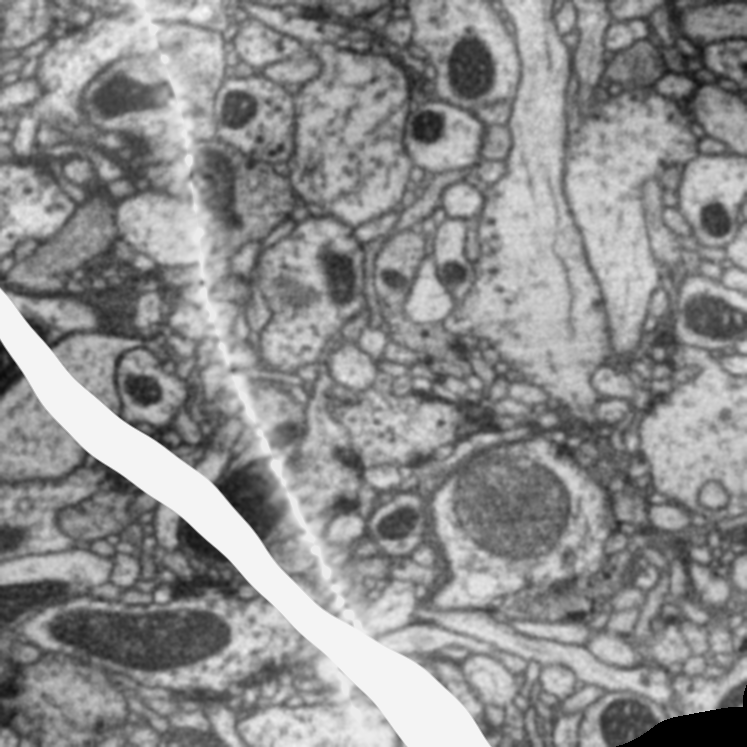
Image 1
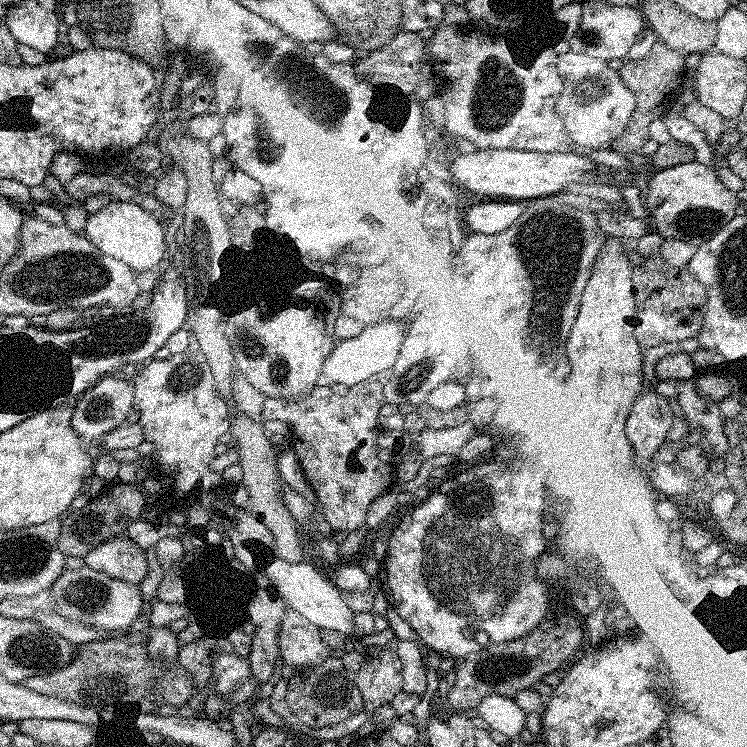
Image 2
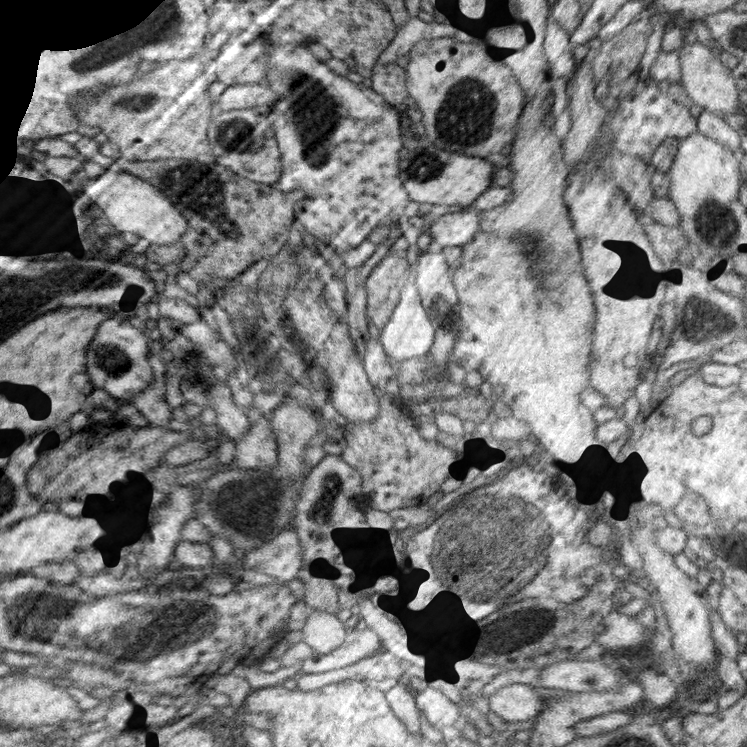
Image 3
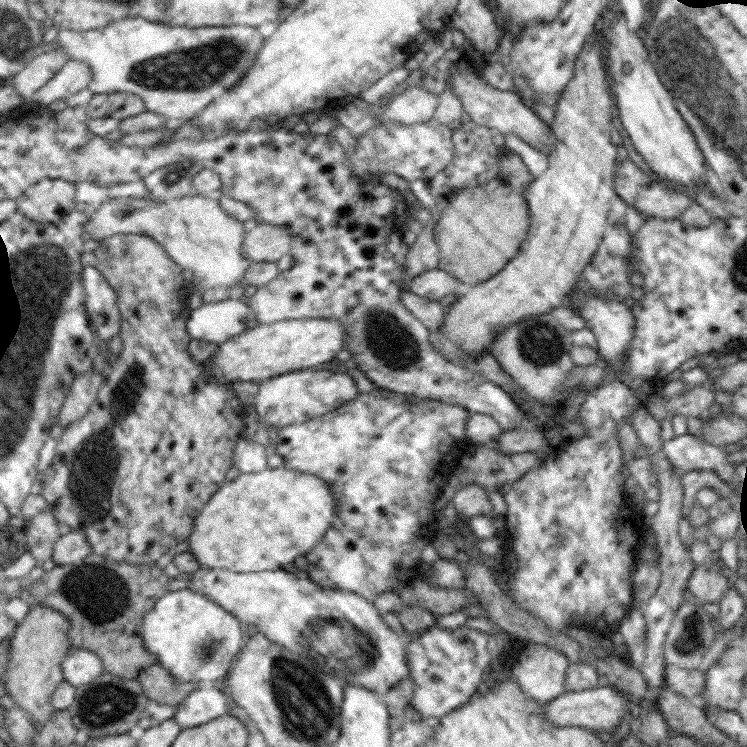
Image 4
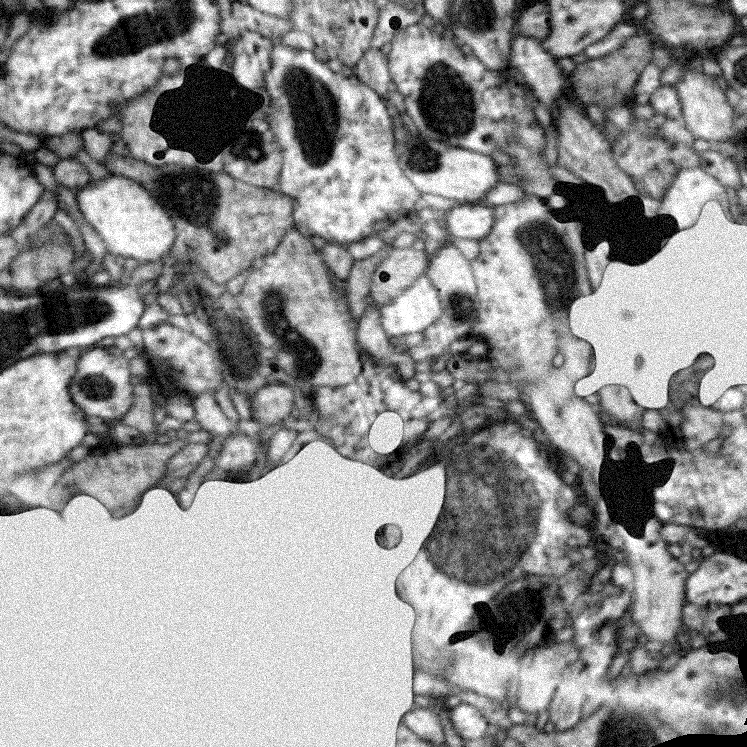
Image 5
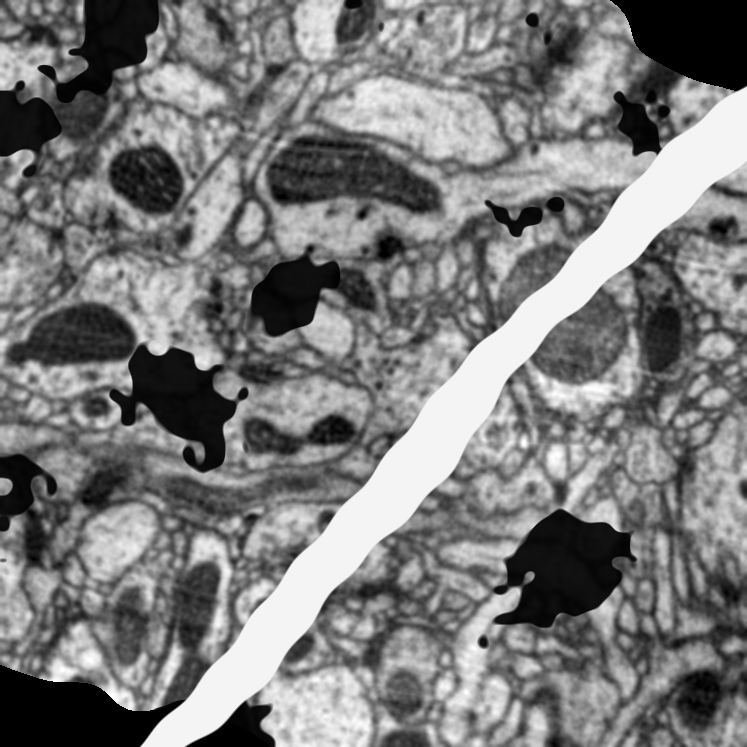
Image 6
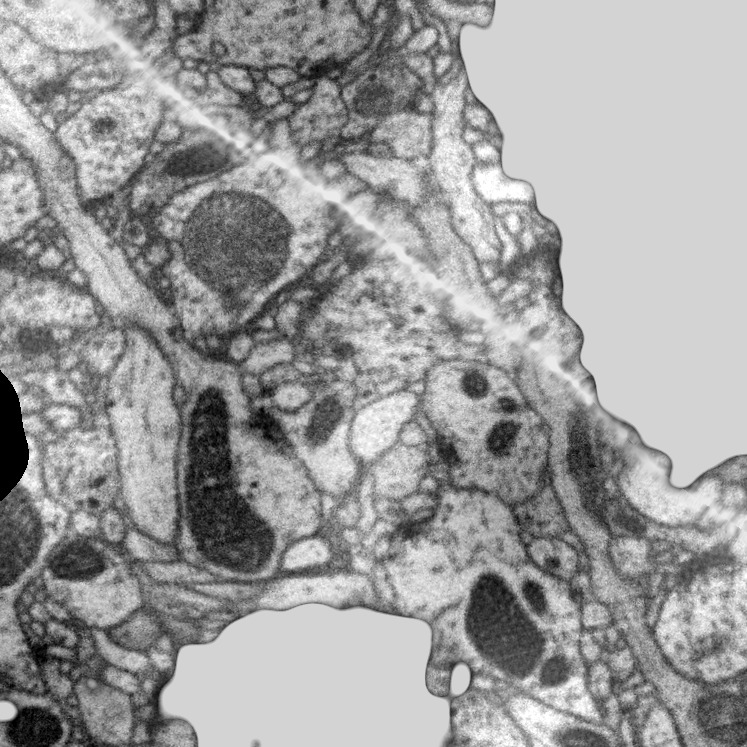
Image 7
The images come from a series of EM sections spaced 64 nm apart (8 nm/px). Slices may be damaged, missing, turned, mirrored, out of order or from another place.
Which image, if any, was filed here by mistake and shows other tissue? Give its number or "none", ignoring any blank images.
4

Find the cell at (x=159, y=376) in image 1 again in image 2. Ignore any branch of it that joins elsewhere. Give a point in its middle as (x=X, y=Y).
(x=104, y=407)

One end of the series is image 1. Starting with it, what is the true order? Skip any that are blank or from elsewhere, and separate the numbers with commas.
1, 3, 5, 6, 7, 2

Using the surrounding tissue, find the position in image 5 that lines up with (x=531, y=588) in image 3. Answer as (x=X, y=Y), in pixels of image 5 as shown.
(x=523, y=564)

